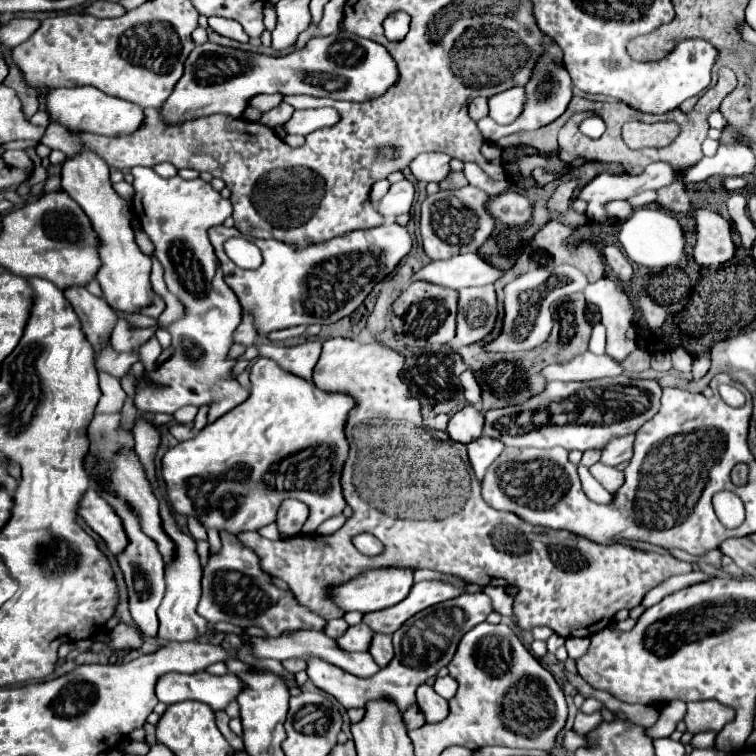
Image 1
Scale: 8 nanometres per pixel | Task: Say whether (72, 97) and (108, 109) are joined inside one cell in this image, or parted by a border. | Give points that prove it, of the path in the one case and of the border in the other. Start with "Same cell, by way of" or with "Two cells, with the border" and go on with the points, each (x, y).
Same cell, by way of (92, 105)

